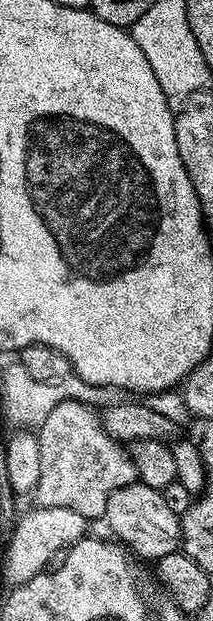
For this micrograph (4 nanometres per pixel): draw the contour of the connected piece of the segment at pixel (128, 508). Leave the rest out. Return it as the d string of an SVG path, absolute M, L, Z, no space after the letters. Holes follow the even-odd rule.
M140 481L128 483L116 489L108 497L104 523L110 526L109 534L135 556L153 560L179 550L182 542L182 520L164 502L162 492ZM114 534L114 535L113 535ZM138 554L138 555L137 555Z

